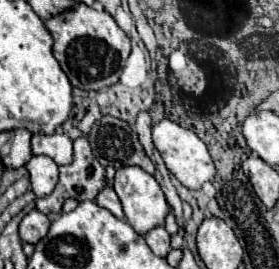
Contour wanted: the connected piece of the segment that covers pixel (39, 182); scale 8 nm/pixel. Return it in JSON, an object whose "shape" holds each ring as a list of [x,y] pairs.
{"shape":[[[32,156],[26,162],[26,170],[30,174],[31,189],[37,198],[49,195],[58,182],[59,168],[48,156]]]}

